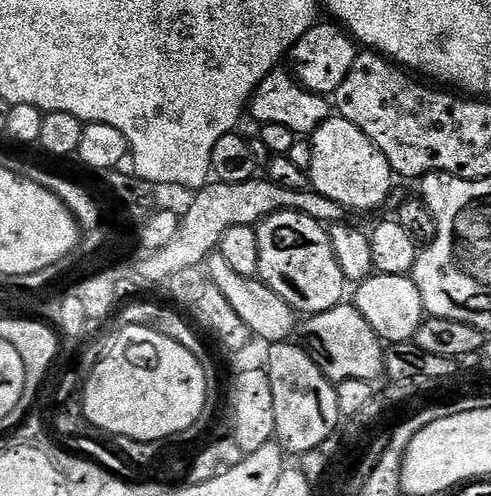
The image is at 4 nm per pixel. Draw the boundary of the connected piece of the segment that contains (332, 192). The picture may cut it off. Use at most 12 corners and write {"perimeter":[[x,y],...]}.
{"perimeter":[[344,116],[310,133],[309,184],[344,210],[391,196],[385,154]]}

